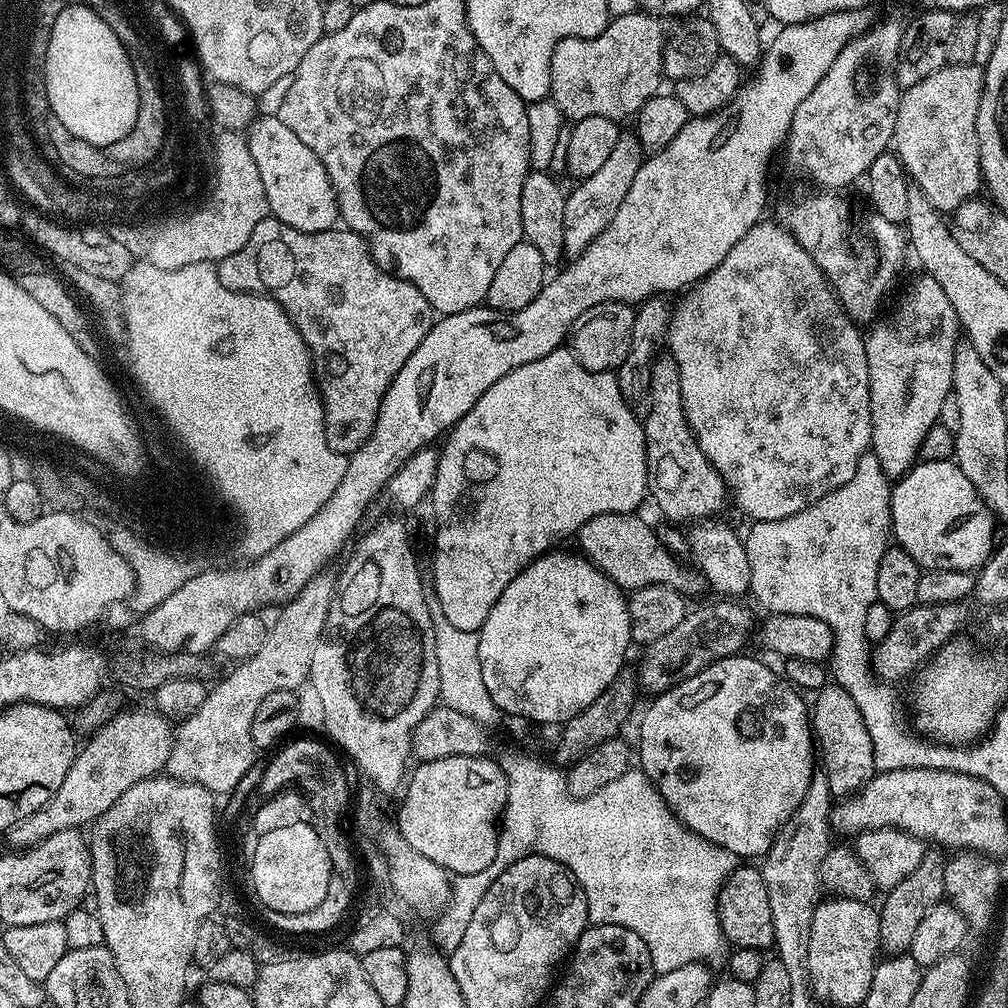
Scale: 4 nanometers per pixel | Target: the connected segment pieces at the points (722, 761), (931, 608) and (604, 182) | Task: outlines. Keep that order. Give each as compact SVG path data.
M747 654L723 657L713 664L701 669L692 677L685 677L680 683L673 685L668 692L657 695L653 704L644 712L640 720L640 752L638 748L639 767L648 775L656 792L662 794L666 806L677 816L684 826L694 834L706 838L711 844L730 850L737 858L744 856L763 857L770 850L776 836L784 828L784 824L794 814L794 810L804 797L805 790L814 771L814 735L810 727L810 718L806 709L806 700L797 689L793 688L779 671L767 668L760 660Z
M967 603L959 604L917 604L899 613L890 626L890 634L882 638L871 649L871 671L881 682L904 680L908 675L919 673L920 669L935 656L936 651L961 635L960 627L968 620Z
M621 131L618 142L614 142L614 150L610 150L606 162L598 169L598 174L590 174L579 181L580 184L573 192L569 191L564 197L564 213L562 214L562 242L564 243L564 255L568 258L581 256L614 222L614 214L618 214L618 206L622 206L622 198L626 198L626 190L634 183L634 174L638 174L640 165L644 163L646 153L640 147L640 141L631 131Z

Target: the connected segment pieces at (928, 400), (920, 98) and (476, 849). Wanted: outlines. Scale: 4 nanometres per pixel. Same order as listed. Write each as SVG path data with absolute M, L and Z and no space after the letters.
M923 274L917 276L917 280L909 286L908 293L901 298L900 305L893 310L892 316L885 315L877 319L864 336L870 374L870 451L878 458L889 478L899 478L912 469L920 455L920 443L926 436L926 430L939 421L942 402L952 395L954 354L962 336L954 306L950 306L950 298L946 298L942 286L938 286L934 278Z
M950 64L934 70L930 78L922 78L914 86L903 89L900 105L896 111L896 134L894 151L899 156L909 181L916 184L930 198L930 202L940 212L955 213L962 202L973 199L976 191L981 191L980 155L978 154L978 134L976 119L978 106L984 89L984 70L979 64Z
M487 755L438 758L417 763L417 768L413 772L411 769L407 777L406 787L403 789L404 801L400 804L398 831L420 854L430 858L431 862L437 863L449 874L478 874L478 870L486 870L486 866L494 862L500 837L498 825L506 806L508 779L499 763L495 759L488 759Z

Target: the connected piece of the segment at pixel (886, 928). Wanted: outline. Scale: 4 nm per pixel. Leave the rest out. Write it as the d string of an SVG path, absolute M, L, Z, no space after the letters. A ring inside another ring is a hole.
M932 846L927 849L922 858L922 862L918 862L918 866L914 866L911 874L906 874L906 878L902 878L902 882L898 882L898 886L887 889L884 905L879 905L880 913L880 952L888 956L898 956L907 953L911 949L914 942L914 933L917 932L922 918L926 918L926 914L930 914L930 910L934 906L938 906L945 899L944 894L944 866L946 856L939 847Z

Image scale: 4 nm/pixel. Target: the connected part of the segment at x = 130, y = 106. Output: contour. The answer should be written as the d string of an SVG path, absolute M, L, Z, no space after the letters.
M73 6L72 12L65 13L65 16L56 23L56 32L51 40L52 49L48 52L48 93L54 98L56 108L62 114L62 119L72 127L72 132L86 134L88 140L113 140L118 134L127 132L129 122L138 118L138 86L135 72L128 72L128 62L122 59L120 44L115 44L114 38L108 33L107 25L95 20L93 12L87 12L84 6Z

